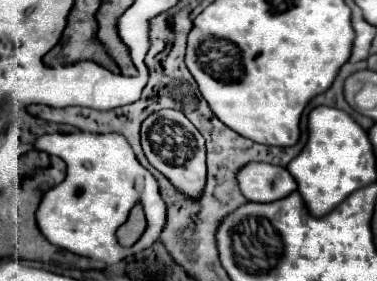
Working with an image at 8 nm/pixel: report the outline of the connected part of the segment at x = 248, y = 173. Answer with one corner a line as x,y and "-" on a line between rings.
249,162
237,172
237,182
241,194
251,202
273,202
291,194
297,184
293,176
283,166
265,164
265,162

